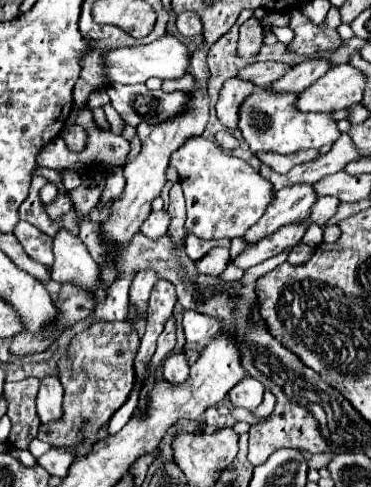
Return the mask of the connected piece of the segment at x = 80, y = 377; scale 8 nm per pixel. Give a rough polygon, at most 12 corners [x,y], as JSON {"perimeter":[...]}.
{"perimeter":[[99,322],[59,362],[63,418],[39,440],[83,456],[135,380],[139,336]]}

